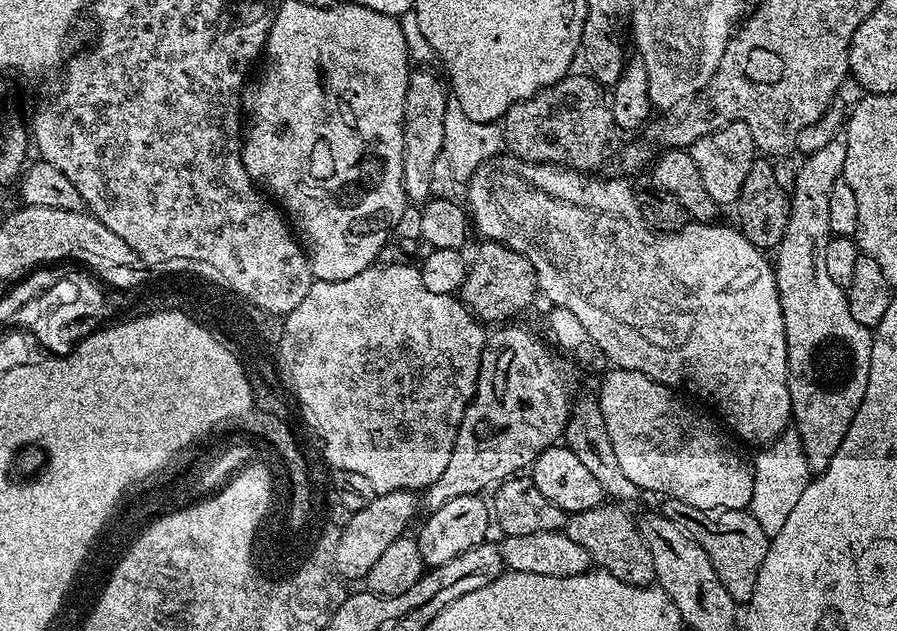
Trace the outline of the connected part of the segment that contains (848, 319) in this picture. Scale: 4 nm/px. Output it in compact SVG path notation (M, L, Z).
M843 138L831 140L822 150L803 157L799 161L794 186L790 193L792 209L782 242L774 249L774 271L778 298L782 306L782 318L786 330L786 354L788 355L788 389L792 407L791 423L800 436L806 462L813 473L819 474L830 466L830 458L842 446L858 406L866 394L866 378L870 376L870 350L873 333L858 323L850 314L848 293L826 274L826 242L832 236L830 230L830 190L834 182L844 175L846 166L846 142Z

